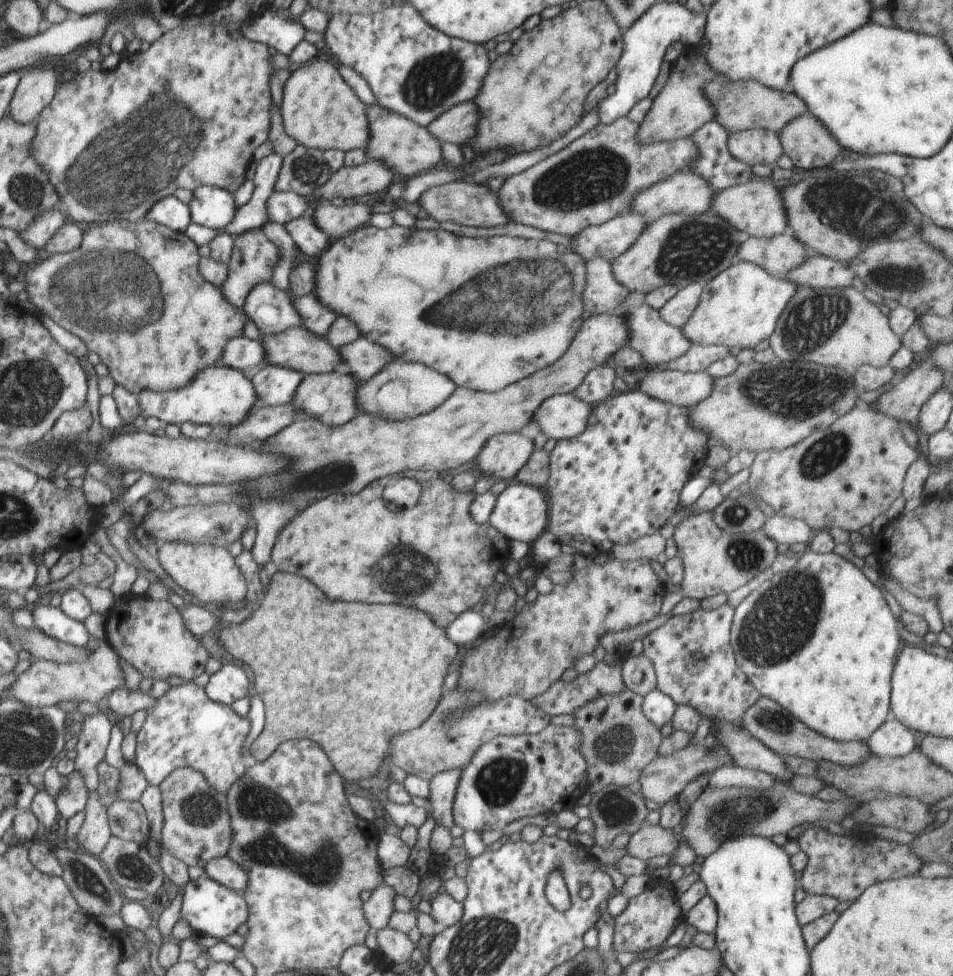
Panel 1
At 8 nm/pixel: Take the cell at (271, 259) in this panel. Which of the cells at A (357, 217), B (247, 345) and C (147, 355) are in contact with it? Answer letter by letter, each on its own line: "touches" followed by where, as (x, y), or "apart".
A: apart
B: apart
C: touches (227, 299)

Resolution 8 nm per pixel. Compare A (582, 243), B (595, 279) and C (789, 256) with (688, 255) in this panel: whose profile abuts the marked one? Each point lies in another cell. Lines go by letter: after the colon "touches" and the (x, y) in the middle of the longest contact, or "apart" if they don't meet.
A: touches (632, 243)
B: touches (617, 279)
C: touches (739, 247)

